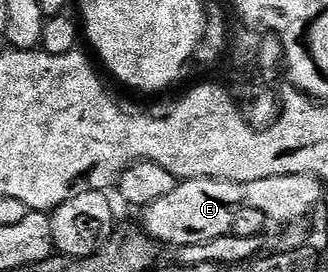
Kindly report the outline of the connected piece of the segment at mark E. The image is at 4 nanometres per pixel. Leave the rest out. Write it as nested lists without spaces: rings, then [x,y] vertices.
[[[185,179],[179,181],[173,193],[142,208],[142,230],[160,244],[172,243],[175,249],[189,245],[201,245],[213,241],[213,237],[232,234],[235,218],[243,206],[244,184],[224,179]]]

